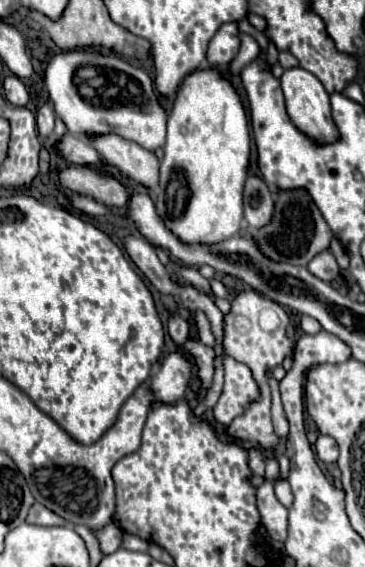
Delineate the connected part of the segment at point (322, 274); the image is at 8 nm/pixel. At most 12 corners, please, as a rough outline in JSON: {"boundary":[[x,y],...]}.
{"boundary":[[331,251],[317,255],[307,269],[321,281],[339,277]]}

